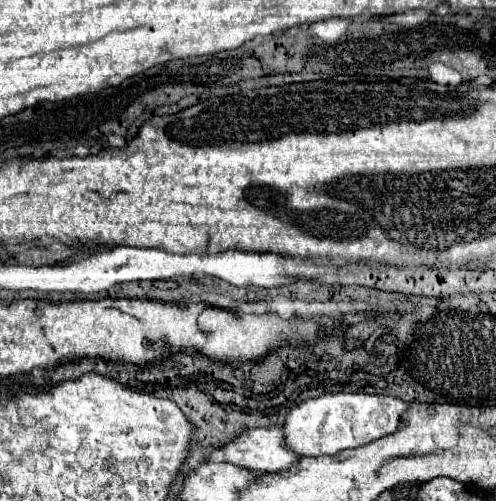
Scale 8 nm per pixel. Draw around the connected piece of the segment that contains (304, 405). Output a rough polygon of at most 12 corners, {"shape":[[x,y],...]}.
{"shape":[[333,392],[281,426],[301,456],[331,456],[393,434],[409,402]]}

